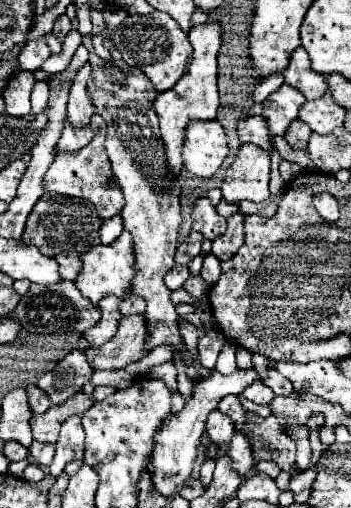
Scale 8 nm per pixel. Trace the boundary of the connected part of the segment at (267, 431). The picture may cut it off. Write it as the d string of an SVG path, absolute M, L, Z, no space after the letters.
M232 394L223 398L217 408L228 415L235 422L237 430L241 430L249 438L257 460L273 460L283 472L293 474L293 470L297 468L293 456L293 440L287 438L275 416L259 418L247 412L238 396Z

